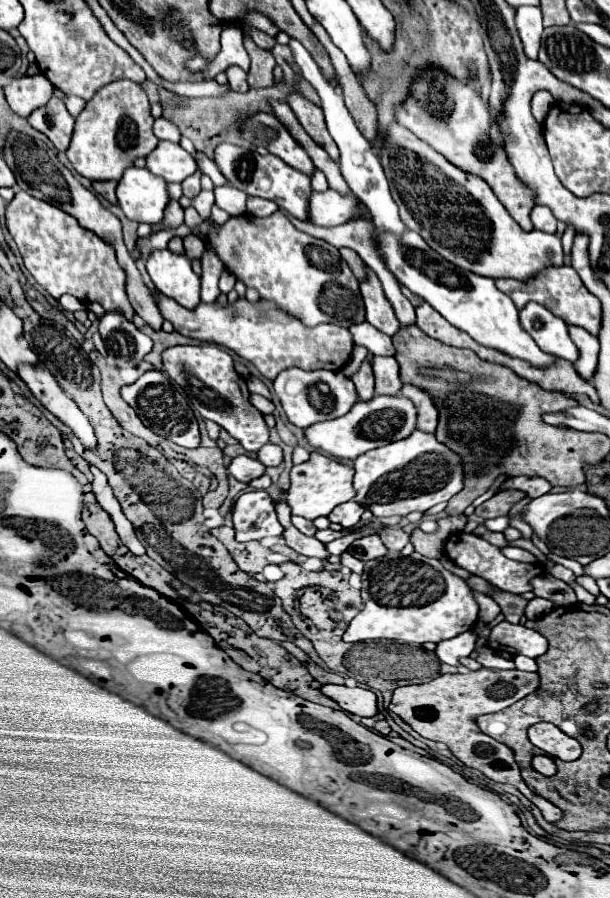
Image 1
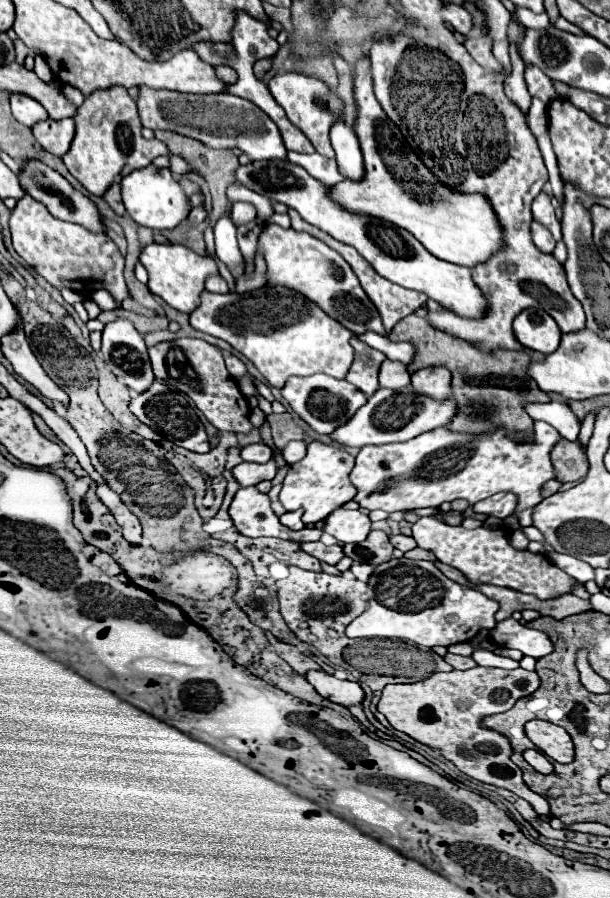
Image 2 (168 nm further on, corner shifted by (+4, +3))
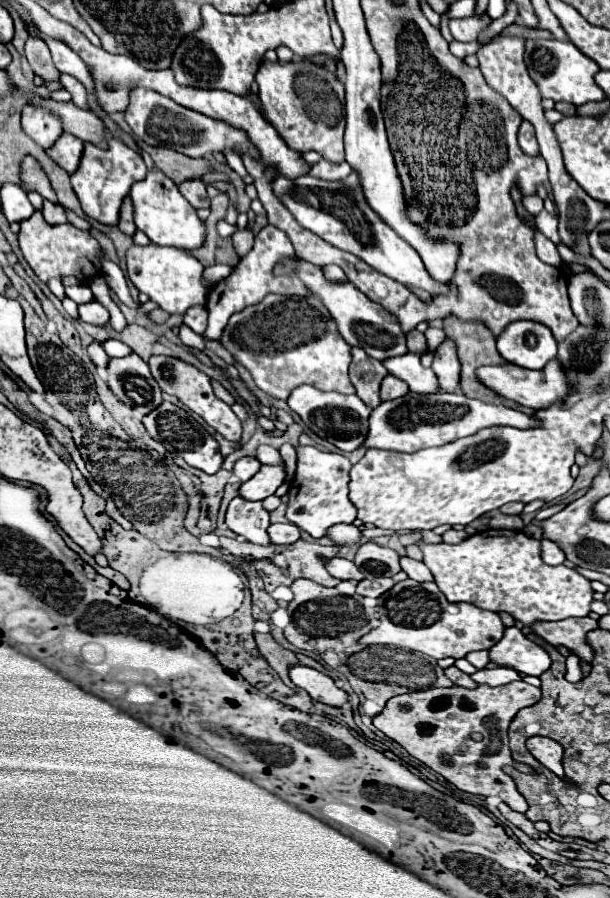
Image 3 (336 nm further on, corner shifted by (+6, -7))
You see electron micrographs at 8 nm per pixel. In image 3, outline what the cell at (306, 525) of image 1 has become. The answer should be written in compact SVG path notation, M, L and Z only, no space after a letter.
M271 524L269 526L269 538L273 544L293 544L301 538L301 530L295 524Z

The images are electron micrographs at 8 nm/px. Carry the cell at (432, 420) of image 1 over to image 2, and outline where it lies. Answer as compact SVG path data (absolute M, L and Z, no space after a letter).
M443 366L421 368L411 374L411 386L431 398L445 400L451 396L451 372Z

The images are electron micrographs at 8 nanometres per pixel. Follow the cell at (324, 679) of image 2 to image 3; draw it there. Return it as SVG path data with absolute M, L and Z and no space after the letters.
M299 664L299 666L291 666L289 676L295 686L303 688L317 702L323 702L333 708L341 708L343 704L349 702L349 694L345 690L337 688L335 682L327 674L321 674L313 668Z

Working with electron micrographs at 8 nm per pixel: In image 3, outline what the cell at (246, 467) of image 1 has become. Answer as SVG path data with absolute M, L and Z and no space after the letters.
M261 466L261 470L241 484L239 494L245 500L263 500L279 488L279 484L285 480L283 466Z

